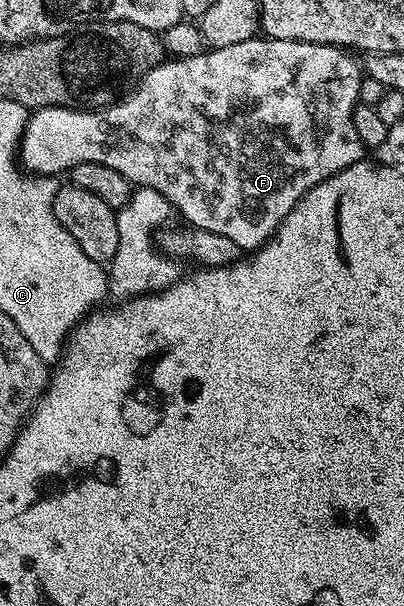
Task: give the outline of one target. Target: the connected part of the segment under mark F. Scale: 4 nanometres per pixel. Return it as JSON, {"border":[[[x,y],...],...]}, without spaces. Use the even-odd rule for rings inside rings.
{"border":[[[255,36],[240,44],[215,46],[207,52],[190,57],[175,57],[164,60],[161,65],[148,71],[137,87],[118,99],[111,106],[100,110],[69,110],[59,106],[44,106],[33,111],[26,123],[26,131],[20,143],[20,162],[27,171],[36,176],[58,176],[68,172],[76,164],[104,164],[116,168],[135,187],[150,186],[160,192],[175,211],[178,210],[190,221],[195,230],[207,230],[216,236],[232,240],[242,252],[253,252],[274,235],[278,225],[296,208],[296,204],[316,184],[328,180],[336,172],[352,164],[363,161],[364,147],[353,123],[353,112],[359,105],[358,93],[364,77],[364,70],[349,58],[351,55],[339,46],[325,46],[319,42],[297,42],[296,40],[276,40],[265,36]]]}

